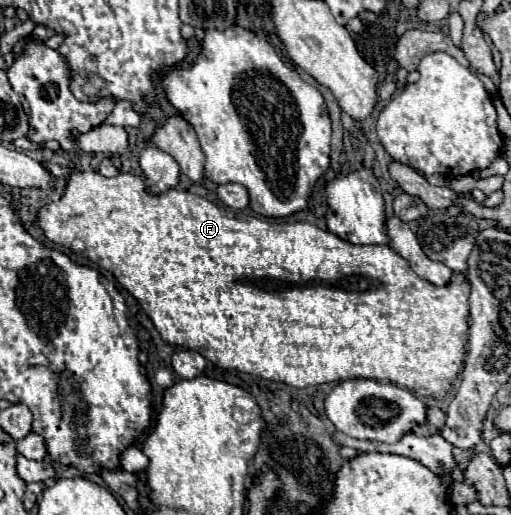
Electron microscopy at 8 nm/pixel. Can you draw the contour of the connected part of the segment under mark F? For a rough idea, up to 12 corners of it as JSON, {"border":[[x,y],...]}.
{"border":[[74,172],[46,238],[160,336],[294,388],[446,398],[470,284]]}

